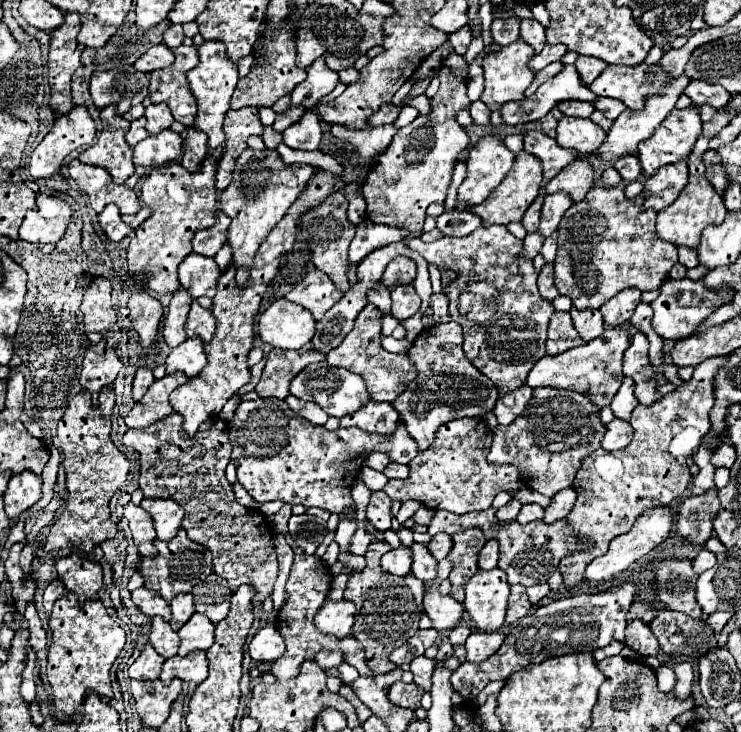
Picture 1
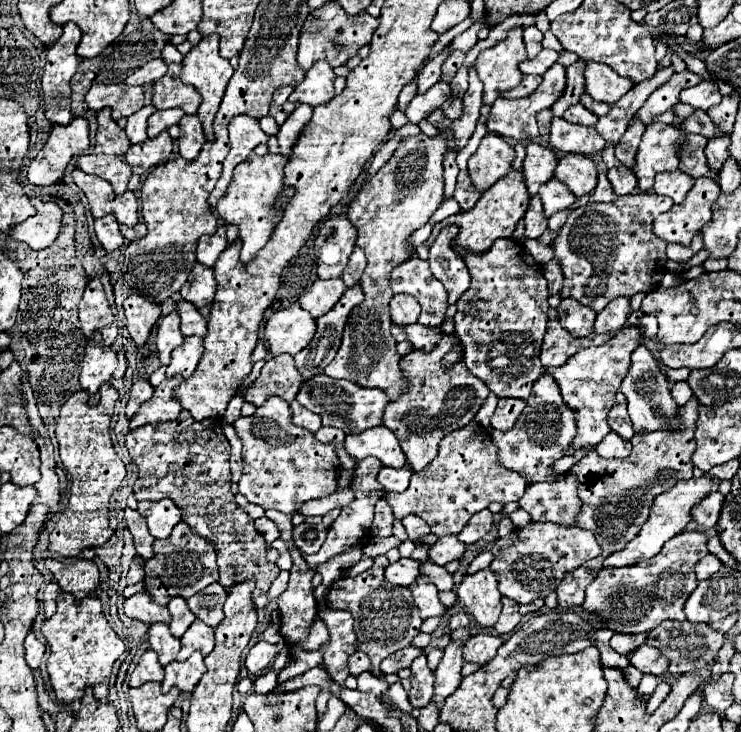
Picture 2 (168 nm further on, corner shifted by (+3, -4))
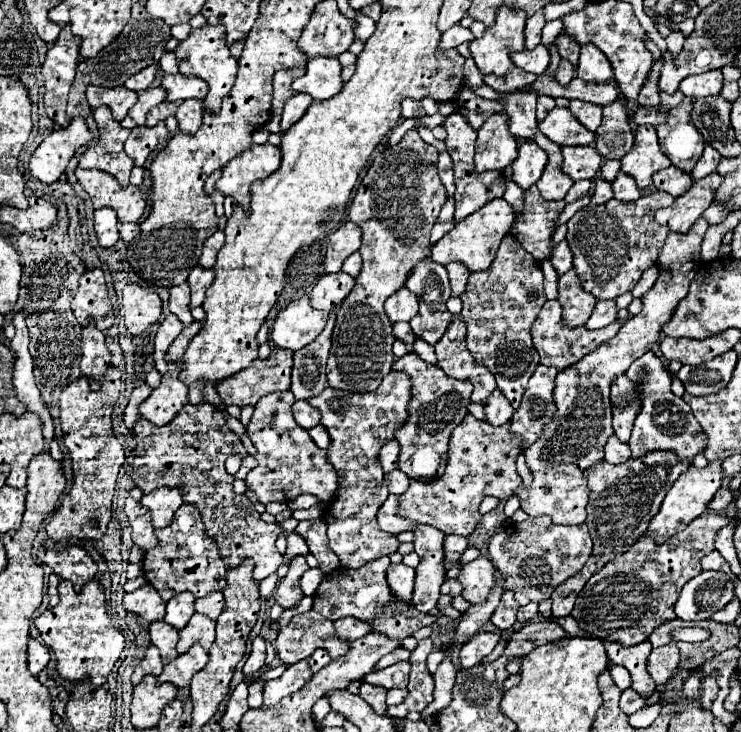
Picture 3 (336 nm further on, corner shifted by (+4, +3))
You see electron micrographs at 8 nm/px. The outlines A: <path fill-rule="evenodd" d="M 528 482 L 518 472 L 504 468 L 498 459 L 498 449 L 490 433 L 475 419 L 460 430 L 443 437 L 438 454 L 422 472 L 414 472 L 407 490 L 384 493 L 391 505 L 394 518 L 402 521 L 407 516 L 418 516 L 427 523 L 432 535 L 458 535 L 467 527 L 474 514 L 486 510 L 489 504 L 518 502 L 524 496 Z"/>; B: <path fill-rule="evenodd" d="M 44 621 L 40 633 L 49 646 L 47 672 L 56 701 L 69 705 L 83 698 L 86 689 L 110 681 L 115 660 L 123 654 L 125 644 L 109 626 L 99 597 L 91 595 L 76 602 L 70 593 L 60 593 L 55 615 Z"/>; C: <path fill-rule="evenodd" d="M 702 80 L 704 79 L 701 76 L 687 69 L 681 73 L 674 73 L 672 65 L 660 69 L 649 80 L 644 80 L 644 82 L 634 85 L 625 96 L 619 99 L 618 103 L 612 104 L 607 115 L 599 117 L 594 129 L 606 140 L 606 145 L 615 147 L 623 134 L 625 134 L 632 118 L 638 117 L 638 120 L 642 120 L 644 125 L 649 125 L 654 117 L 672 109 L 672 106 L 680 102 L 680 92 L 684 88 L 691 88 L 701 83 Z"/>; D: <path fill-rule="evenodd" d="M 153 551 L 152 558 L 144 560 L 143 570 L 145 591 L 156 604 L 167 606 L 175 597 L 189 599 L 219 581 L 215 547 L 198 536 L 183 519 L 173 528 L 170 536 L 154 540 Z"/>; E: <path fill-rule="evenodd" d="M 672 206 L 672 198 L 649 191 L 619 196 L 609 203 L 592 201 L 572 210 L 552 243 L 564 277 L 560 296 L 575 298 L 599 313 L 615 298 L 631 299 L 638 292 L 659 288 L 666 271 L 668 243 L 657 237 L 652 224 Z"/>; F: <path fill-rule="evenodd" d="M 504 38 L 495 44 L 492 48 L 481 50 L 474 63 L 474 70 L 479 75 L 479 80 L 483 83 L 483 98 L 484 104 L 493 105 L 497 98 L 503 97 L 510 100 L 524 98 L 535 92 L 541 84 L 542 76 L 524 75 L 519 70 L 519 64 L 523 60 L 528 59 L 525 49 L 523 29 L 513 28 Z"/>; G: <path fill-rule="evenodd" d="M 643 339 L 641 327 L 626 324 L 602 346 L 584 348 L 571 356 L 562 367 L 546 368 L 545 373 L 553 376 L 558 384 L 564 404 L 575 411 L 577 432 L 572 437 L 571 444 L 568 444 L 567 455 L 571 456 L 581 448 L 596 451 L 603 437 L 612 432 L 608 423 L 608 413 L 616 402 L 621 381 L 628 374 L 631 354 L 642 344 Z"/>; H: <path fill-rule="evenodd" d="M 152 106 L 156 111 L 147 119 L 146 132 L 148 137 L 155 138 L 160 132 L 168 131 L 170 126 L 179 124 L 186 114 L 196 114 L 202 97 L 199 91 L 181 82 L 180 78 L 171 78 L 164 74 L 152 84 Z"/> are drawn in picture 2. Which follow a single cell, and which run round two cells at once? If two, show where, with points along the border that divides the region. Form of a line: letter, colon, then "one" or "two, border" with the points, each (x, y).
A: one
B: one
C: two, border (673, 72), (670, 78), (644, 102), (635, 113), (636, 116)
D: one
E: one
F: two, border (523, 74), (519, 82), (514, 87), (503, 91), (500, 94), (501, 96)
G: one
H: two, border (156, 109), (180, 107), (186, 113)

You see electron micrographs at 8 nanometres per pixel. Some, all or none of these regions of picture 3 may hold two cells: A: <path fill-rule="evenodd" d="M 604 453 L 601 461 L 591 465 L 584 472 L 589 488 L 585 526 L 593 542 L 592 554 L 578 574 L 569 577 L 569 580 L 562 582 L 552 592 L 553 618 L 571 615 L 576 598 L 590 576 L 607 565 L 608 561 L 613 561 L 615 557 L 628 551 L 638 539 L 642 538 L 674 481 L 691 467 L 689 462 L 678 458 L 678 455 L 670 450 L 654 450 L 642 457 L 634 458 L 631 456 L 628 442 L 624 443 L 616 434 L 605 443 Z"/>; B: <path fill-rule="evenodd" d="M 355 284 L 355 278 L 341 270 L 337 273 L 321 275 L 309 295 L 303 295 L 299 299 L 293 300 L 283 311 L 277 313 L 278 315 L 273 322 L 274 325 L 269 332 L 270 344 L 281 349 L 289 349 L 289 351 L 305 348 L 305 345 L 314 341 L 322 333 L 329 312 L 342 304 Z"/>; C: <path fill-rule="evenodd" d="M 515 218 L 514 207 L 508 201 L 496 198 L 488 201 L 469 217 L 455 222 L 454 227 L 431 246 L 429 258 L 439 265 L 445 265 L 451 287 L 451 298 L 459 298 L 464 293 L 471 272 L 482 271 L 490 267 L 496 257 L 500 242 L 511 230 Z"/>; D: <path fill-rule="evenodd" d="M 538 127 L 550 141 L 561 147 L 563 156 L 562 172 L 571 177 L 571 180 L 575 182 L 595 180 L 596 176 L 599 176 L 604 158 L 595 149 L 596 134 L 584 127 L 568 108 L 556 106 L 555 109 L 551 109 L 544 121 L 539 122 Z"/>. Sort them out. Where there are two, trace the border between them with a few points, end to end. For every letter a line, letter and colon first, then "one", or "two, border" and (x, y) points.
A: two, border (631, 456), (628, 460), (616, 463), (610, 463), (603, 459)
B: two, border (309, 295), (309, 302), (315, 308), (328, 312)
C: two, border (445, 266), (451, 261), (458, 261), (471, 271)
D: two, border (593, 145), (565, 145), (561, 147)

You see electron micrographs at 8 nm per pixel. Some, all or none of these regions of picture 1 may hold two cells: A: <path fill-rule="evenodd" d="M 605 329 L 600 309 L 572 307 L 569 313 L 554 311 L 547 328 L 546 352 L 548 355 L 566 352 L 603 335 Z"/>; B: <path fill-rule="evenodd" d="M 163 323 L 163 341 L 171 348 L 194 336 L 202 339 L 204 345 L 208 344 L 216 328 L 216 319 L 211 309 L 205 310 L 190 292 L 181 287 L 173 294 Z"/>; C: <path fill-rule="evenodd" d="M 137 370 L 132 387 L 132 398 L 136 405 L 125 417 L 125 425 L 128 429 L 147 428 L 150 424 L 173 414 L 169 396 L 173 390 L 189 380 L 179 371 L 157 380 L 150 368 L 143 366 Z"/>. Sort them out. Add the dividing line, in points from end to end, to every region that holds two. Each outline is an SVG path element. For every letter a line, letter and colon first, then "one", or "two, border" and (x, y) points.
A: two, border (569, 313), (573, 327), (584, 342)
B: two, border (193, 299), (184, 322), (184, 330), (189, 337)
C: two, border (156, 380), (145, 391), (135, 402)

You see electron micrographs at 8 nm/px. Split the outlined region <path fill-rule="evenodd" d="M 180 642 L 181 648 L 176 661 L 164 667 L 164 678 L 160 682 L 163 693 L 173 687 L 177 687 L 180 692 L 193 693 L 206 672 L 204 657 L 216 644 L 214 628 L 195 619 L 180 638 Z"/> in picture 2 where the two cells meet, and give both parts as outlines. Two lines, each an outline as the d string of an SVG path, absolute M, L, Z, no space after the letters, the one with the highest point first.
M195 619L180 638L181 648L176 661L185 661L193 652L199 651L203 657L207 656L216 644L214 628L203 621Z
M199 651L193 652L185 661L173 661L164 667L164 678L161 681L163 693L177 687L184 693L193 693L195 686L206 672L204 657Z

